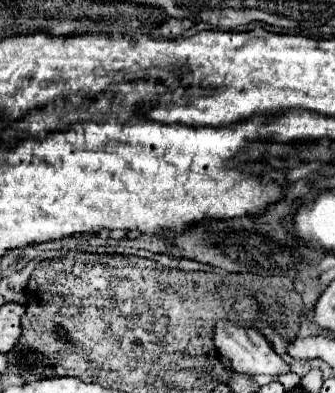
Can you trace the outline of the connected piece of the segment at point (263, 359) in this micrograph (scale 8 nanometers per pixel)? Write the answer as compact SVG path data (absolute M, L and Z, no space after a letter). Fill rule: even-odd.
M227 319L219 321L215 325L215 347L219 349L221 355L229 357L229 361L233 363L233 369L237 373L245 373L245 375L265 373L265 375L277 377L279 373L287 373L289 371L289 365L273 351L269 341L257 329L253 329L253 327L243 327L243 325L231 323Z

